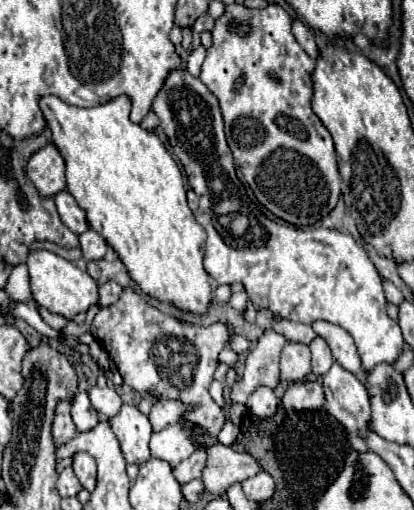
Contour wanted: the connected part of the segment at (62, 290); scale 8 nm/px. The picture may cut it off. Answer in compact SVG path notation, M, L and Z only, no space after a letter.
M32 250L28 254L28 272L30 272L30 290L34 300L38 302L38 306L72 318L78 312L86 312L92 304L98 302L98 284L90 278L88 272L80 270L76 264L64 260L62 256L50 252L50 250Z

